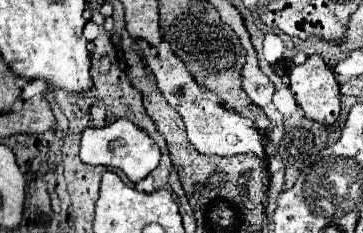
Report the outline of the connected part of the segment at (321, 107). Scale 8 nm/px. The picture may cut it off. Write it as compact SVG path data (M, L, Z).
M319 55L309 57L303 65L297 65L289 73L291 93L307 119L321 125L331 125L339 117L339 83L333 71Z

